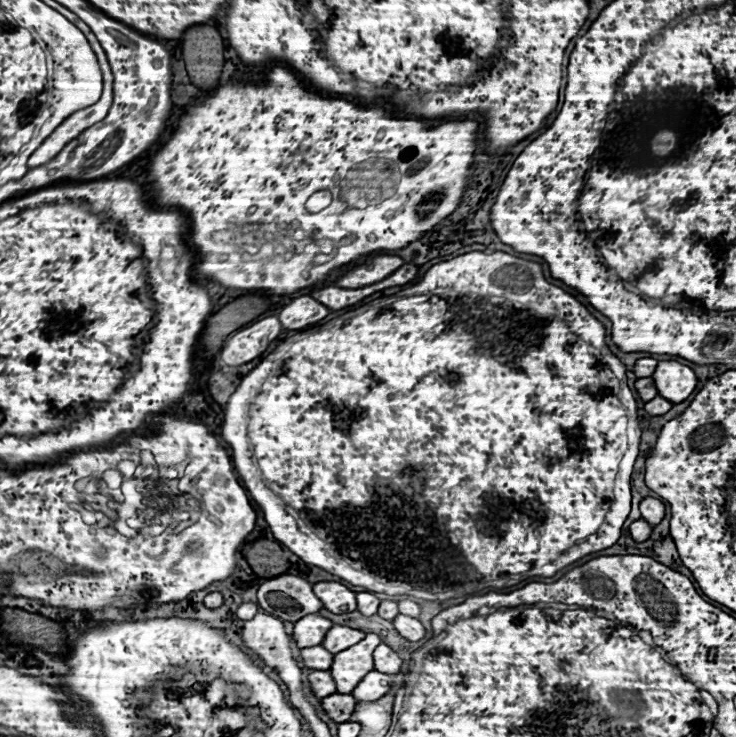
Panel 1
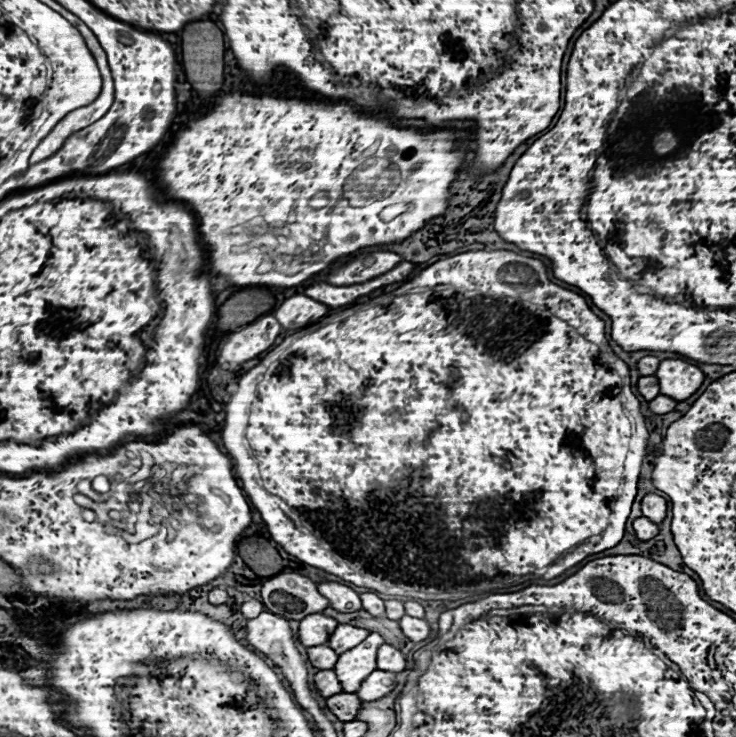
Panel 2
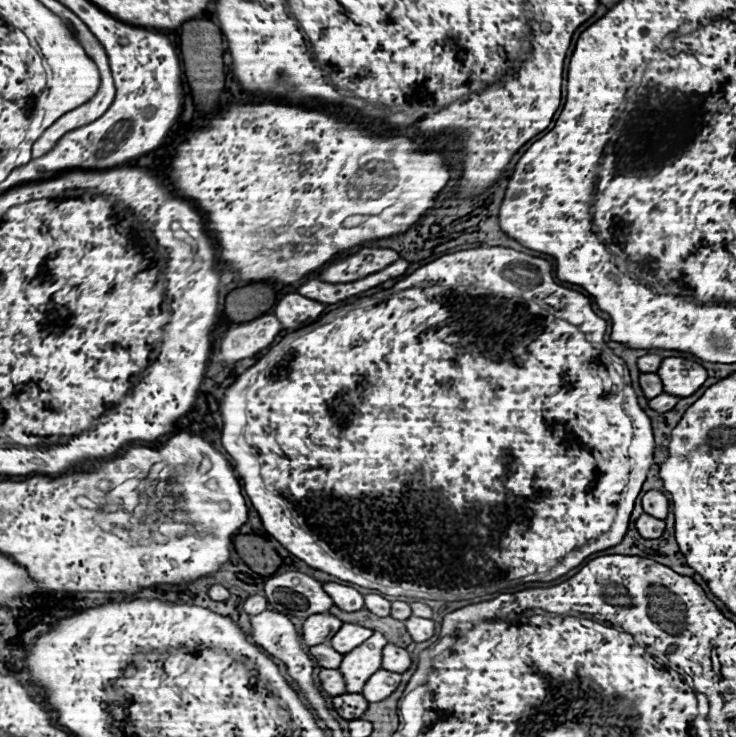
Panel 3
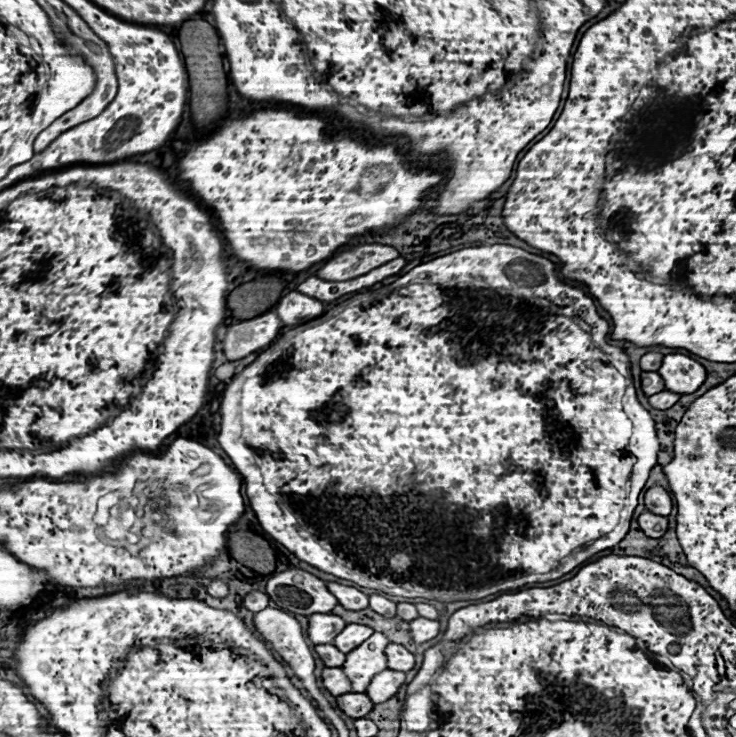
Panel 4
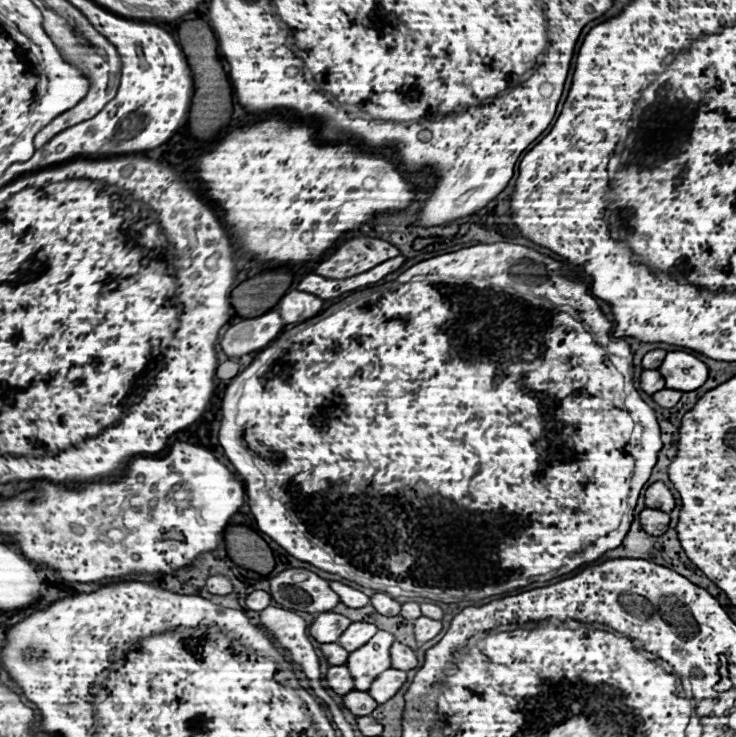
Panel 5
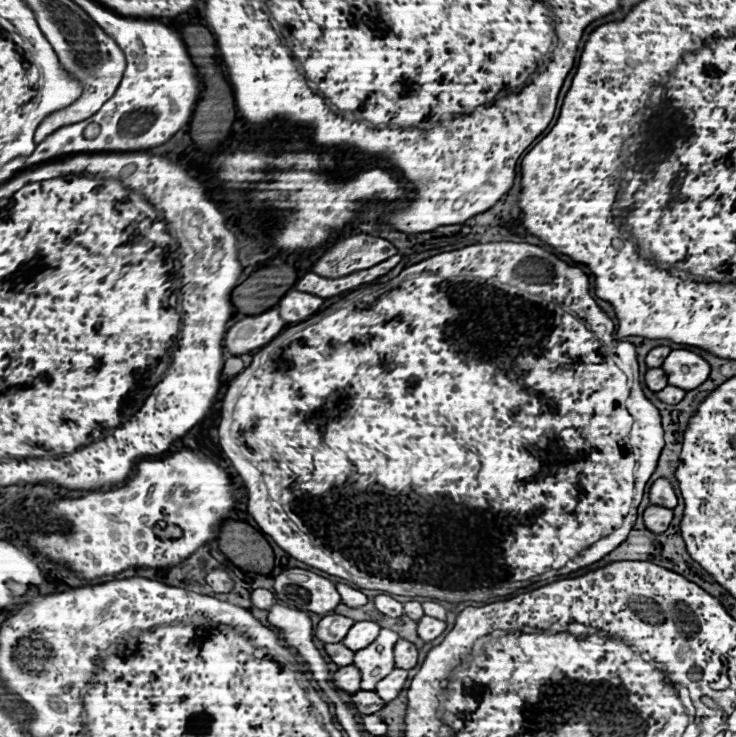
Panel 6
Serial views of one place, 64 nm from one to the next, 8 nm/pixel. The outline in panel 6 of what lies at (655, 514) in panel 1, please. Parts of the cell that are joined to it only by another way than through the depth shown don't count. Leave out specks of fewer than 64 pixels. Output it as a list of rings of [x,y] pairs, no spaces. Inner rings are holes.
[[[658,478],[650,488],[650,504],[662,504],[666,508],[676,506],[676,492],[668,478]]]

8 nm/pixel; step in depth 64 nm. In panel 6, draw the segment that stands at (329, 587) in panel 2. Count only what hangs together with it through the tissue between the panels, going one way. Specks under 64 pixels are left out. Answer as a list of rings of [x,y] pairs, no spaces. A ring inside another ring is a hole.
[[[336,584],[336,588],[338,588],[340,596],[342,596],[342,602],[346,606],[350,606],[350,608],[360,608],[360,606],[364,606],[368,602],[368,598],[356,588],[350,588],[350,586],[344,586],[344,584]]]

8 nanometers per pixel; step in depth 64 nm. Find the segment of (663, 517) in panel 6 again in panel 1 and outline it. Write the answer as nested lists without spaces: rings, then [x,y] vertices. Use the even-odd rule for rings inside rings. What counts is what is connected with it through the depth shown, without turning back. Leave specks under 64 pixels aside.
[[[636,520],[630,524],[630,534],[634,540],[648,540],[652,534],[652,526],[646,520]]]

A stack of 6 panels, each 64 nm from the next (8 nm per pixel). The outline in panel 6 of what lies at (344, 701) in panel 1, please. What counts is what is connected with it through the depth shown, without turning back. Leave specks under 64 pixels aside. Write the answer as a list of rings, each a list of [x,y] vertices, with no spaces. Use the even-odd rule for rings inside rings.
[[[356,692],[352,694],[352,704],[360,714],[376,714],[384,708],[384,700],[376,692]]]

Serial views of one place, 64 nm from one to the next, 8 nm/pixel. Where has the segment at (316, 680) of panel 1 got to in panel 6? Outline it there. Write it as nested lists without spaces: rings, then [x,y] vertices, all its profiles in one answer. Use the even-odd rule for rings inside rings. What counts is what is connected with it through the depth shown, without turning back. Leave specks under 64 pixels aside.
[[[344,666],[344,668],[338,668],[334,674],[334,684],[336,688],[344,690],[344,692],[358,692],[360,690],[360,670],[356,666]]]

